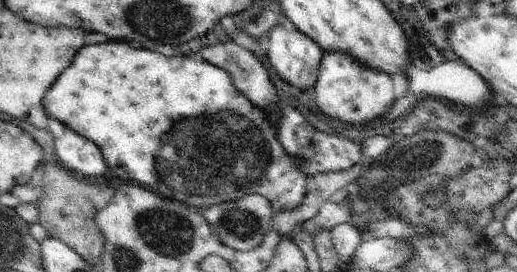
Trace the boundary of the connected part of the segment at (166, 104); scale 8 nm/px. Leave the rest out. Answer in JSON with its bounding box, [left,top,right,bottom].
[43,42,308,214]

